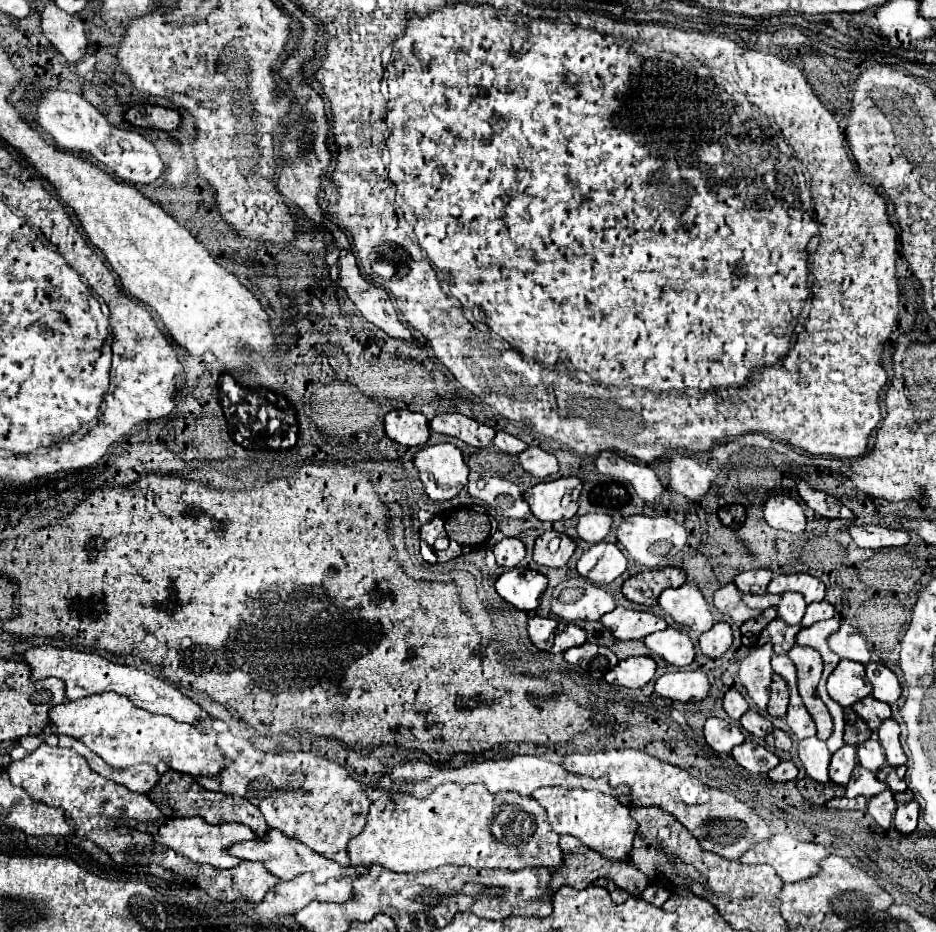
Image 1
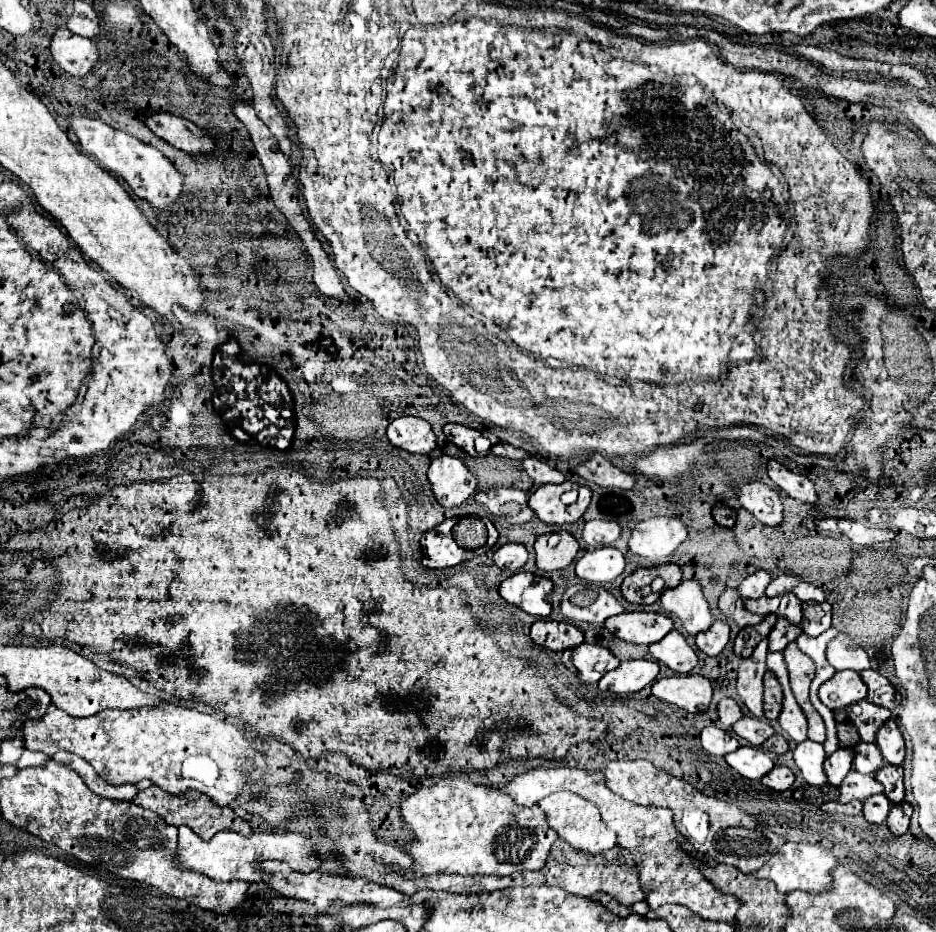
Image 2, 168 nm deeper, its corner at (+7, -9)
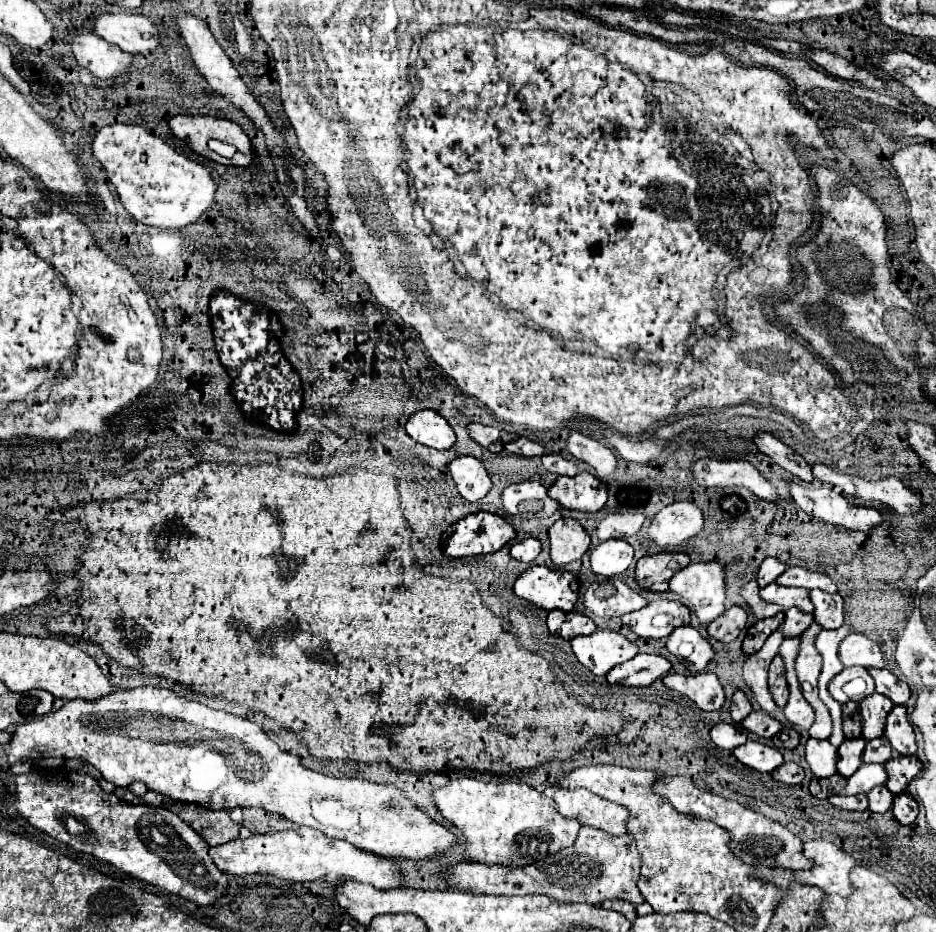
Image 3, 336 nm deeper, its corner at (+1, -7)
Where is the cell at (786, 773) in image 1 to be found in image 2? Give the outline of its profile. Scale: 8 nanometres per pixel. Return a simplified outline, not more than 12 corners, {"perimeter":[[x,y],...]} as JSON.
{"perimeter":[[773,767],[761,779],[773,791],[785,791],[795,781],[789,767]]}

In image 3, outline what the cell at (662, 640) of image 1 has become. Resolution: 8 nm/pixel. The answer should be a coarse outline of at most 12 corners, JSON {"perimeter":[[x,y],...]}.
{"perimeter":[[687,625],[665,643],[685,667],[701,673],[713,647]]}

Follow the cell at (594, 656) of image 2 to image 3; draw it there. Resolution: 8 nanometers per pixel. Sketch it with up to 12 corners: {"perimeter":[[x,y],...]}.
{"perimeter":[[619,631],[577,635],[573,653],[595,675],[637,655]]}

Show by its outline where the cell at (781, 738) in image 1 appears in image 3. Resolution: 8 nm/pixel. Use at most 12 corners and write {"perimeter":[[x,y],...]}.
{"perimeter":[[783,729],[773,737],[777,749],[795,749],[799,733],[793,729]]}

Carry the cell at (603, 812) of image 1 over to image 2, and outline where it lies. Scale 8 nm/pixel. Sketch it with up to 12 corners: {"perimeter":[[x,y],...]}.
{"perimeter":[[575,793],[541,799],[549,827],[577,851],[617,845],[599,809]]}

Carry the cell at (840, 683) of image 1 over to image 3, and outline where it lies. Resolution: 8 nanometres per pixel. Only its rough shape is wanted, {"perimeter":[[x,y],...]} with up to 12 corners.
{"perimeter":[[845,667],[829,683],[839,703],[875,693],[865,667]]}

